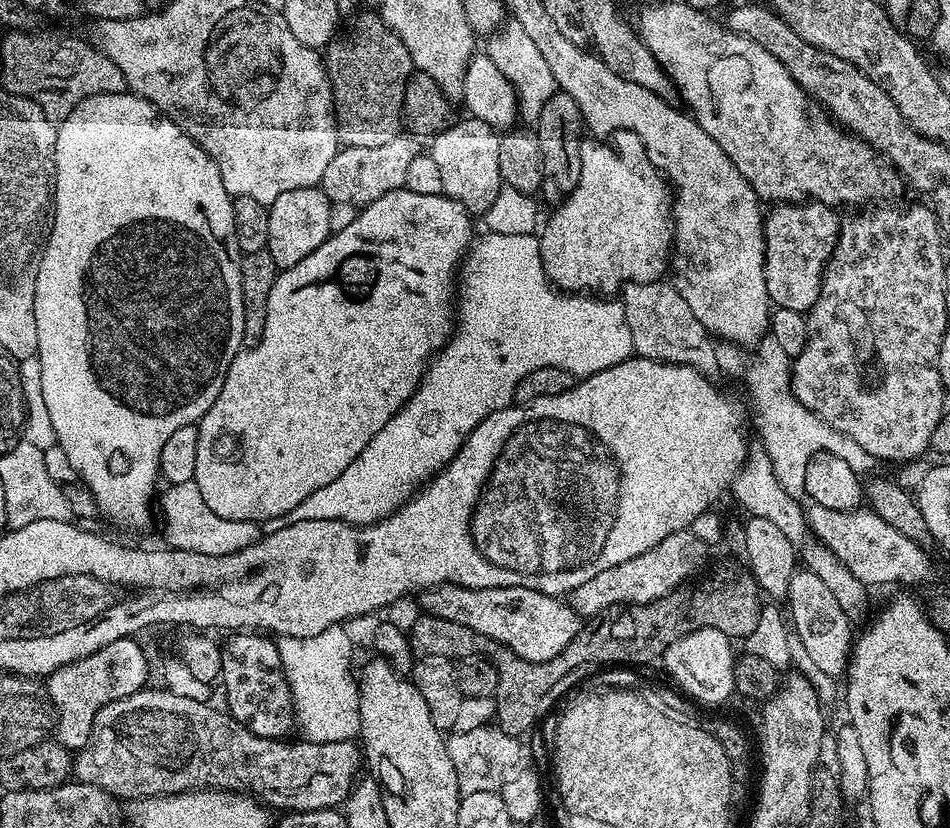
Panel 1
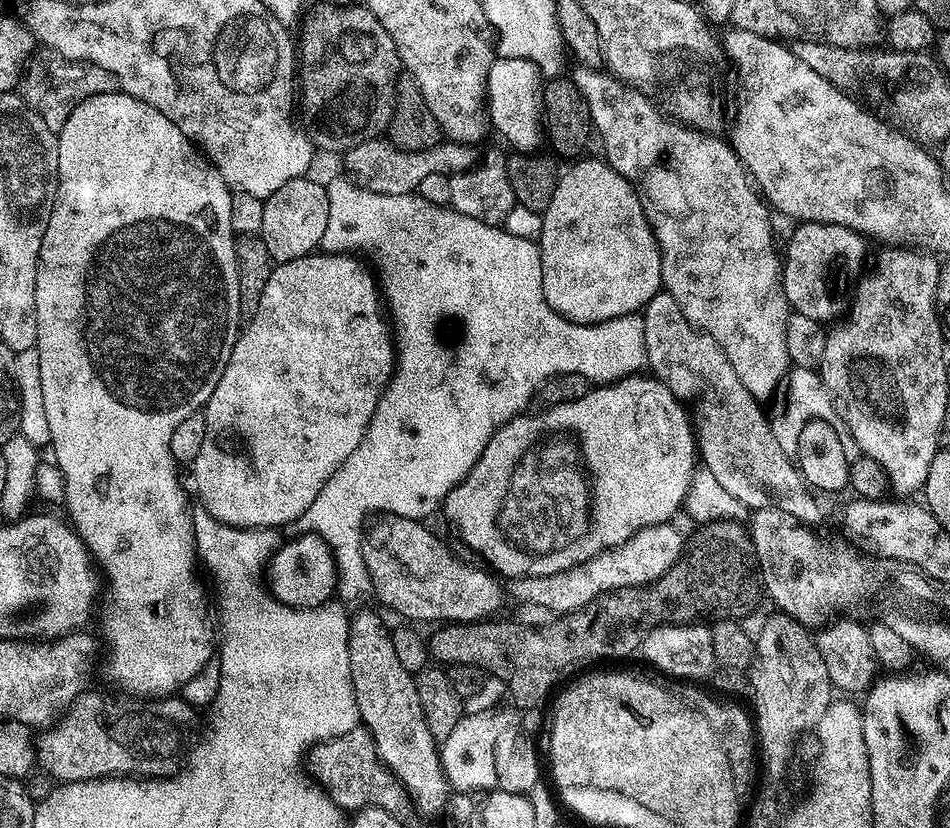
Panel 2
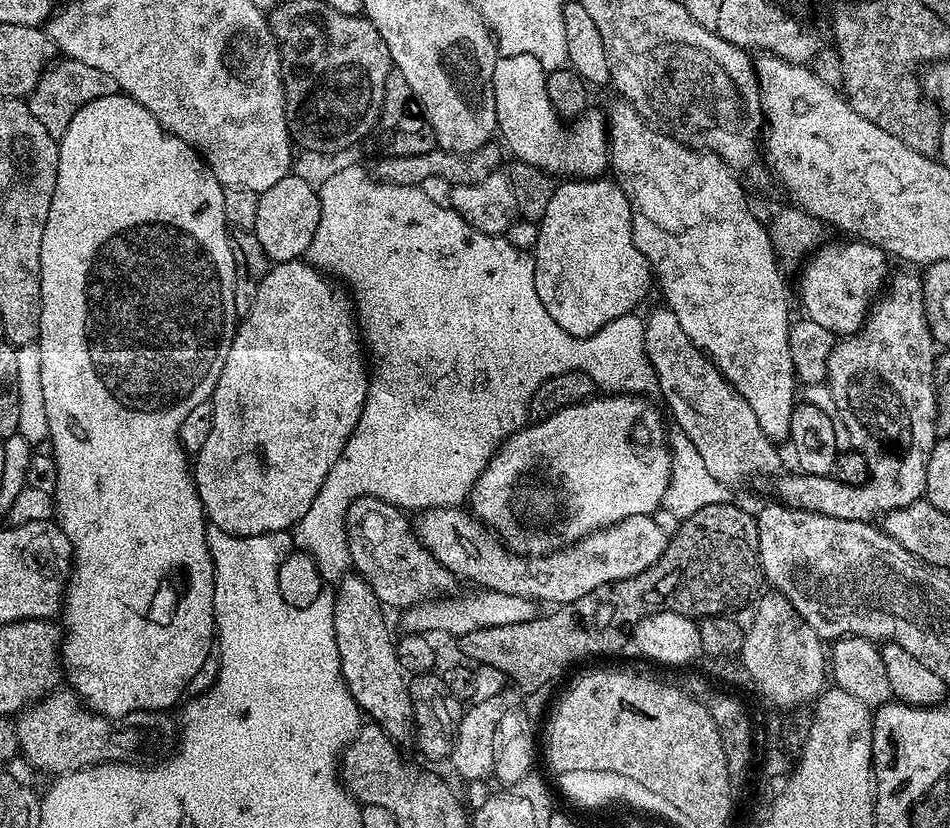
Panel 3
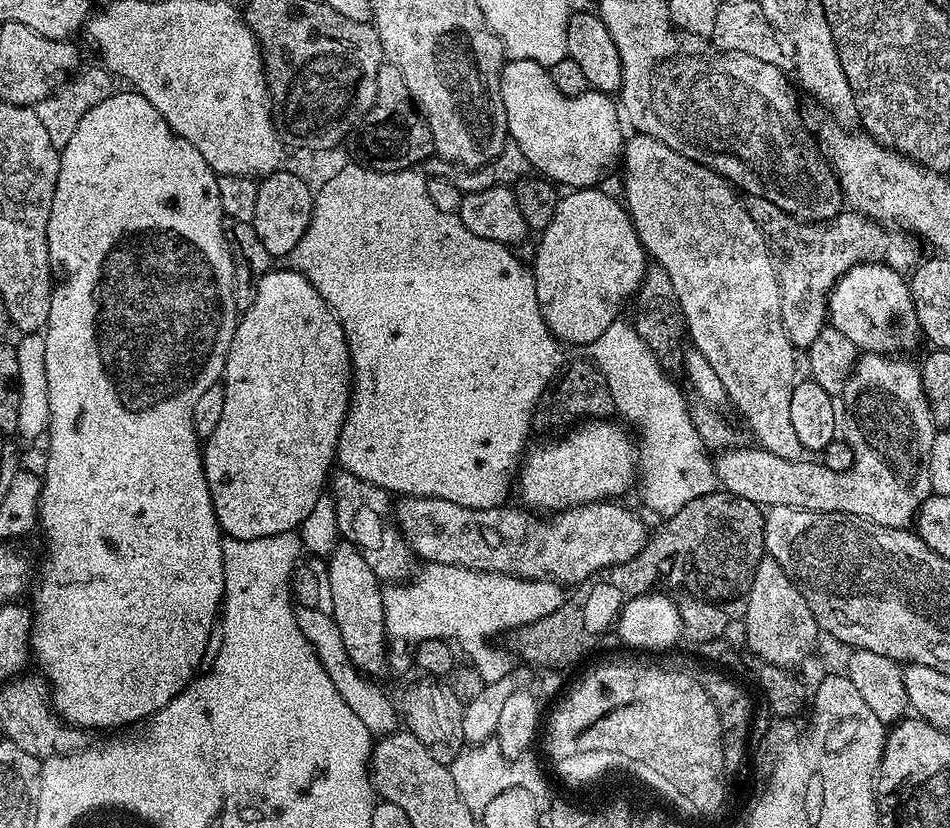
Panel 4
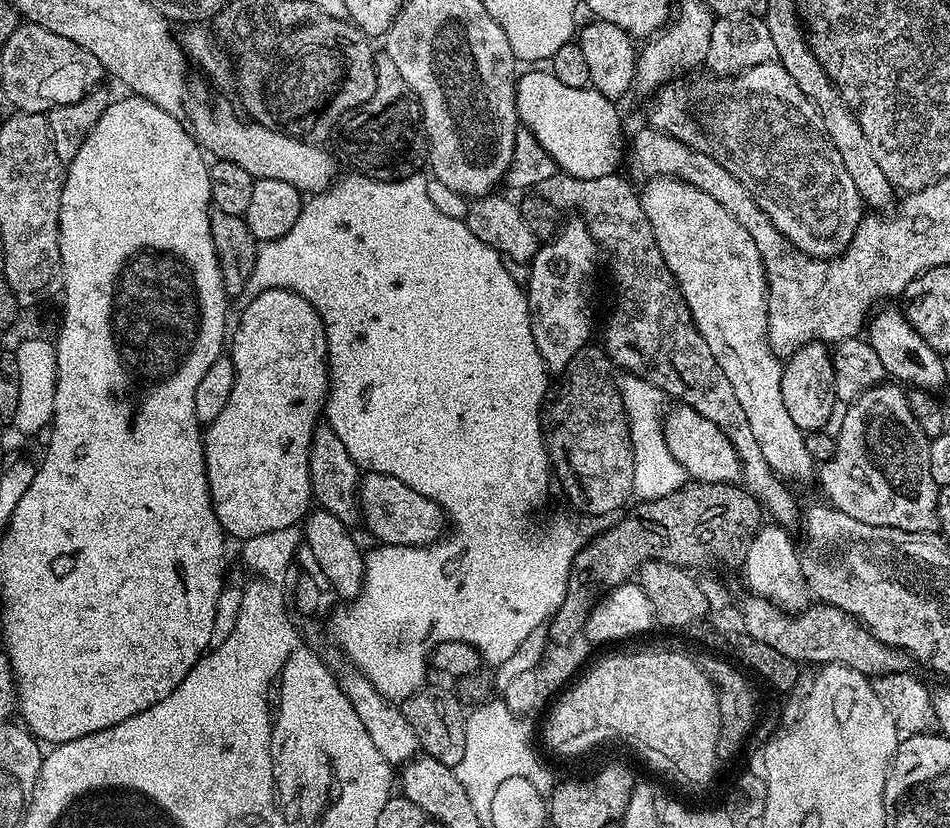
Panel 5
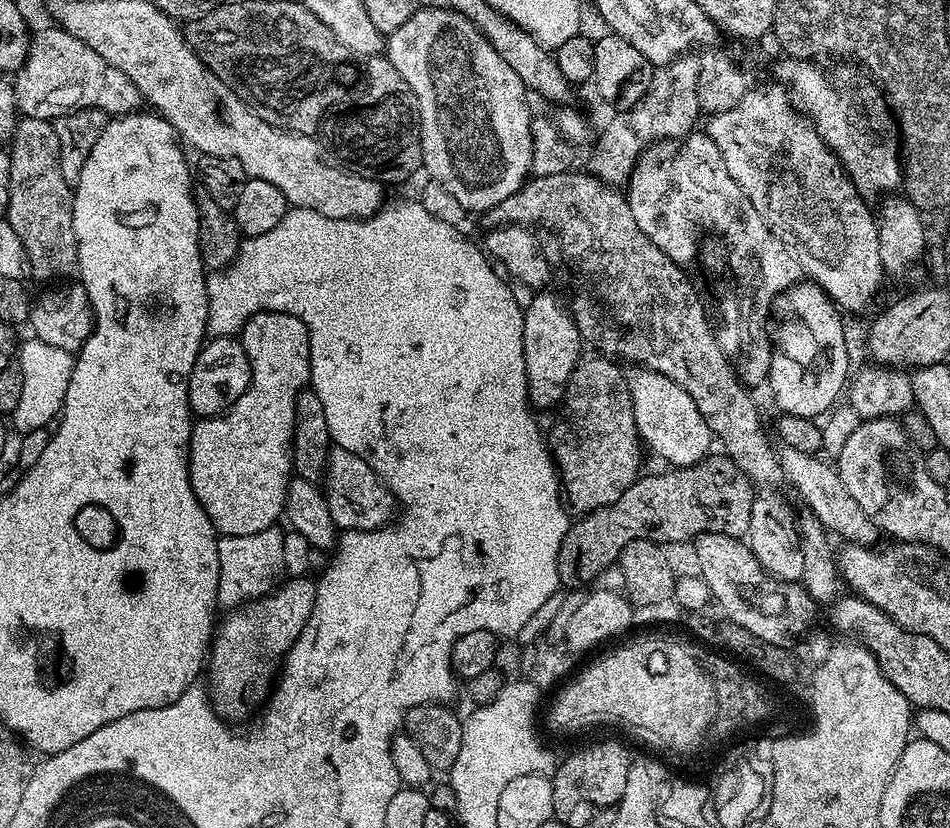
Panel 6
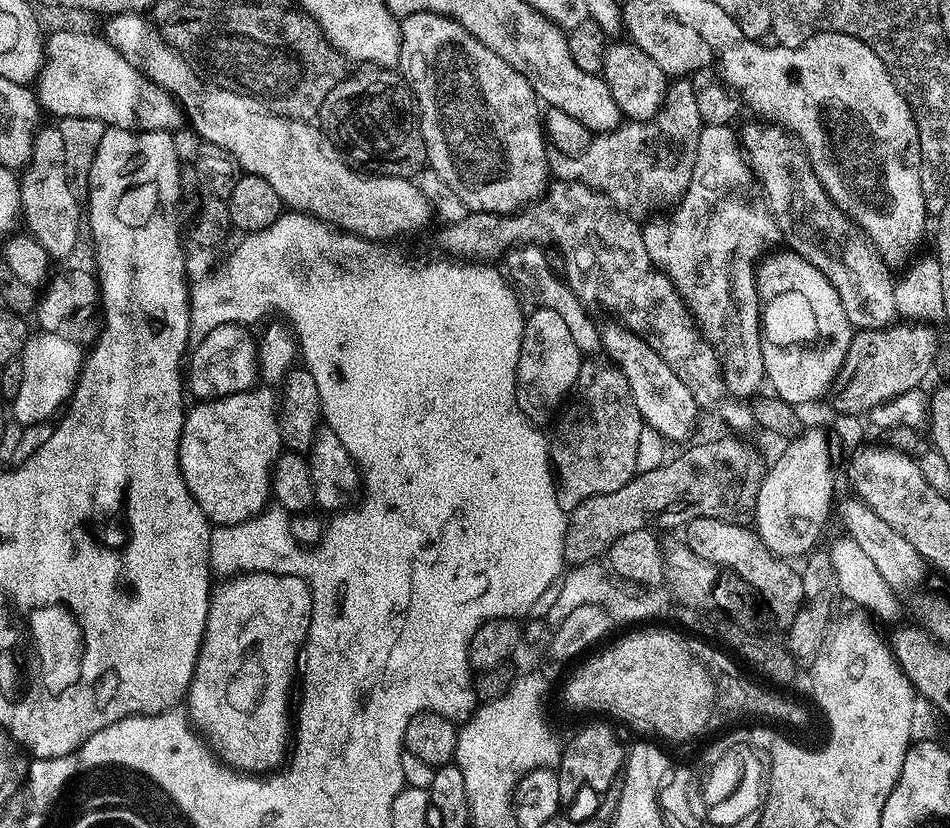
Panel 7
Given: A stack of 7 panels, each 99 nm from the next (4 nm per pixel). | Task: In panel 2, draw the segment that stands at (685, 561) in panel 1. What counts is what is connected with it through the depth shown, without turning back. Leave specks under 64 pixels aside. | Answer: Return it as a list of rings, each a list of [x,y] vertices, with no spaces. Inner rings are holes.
[[[669,522],[667,524],[655,524],[652,528],[643,528],[635,532],[620,547],[600,552],[594,558],[571,568],[569,572],[559,572],[553,576],[529,576],[517,579],[513,583],[516,585],[513,586],[512,592],[518,599],[525,600],[528,604],[537,604],[538,607],[545,608],[548,612],[571,614],[583,610],[585,606],[597,600],[599,596],[603,596],[605,592],[613,592],[623,588],[643,588],[658,578],[662,578],[662,574],[666,574],[666,570],[670,570],[670,566],[674,566],[676,559],[684,553],[686,536],[684,540],[683,534],[674,525],[675,523]]]

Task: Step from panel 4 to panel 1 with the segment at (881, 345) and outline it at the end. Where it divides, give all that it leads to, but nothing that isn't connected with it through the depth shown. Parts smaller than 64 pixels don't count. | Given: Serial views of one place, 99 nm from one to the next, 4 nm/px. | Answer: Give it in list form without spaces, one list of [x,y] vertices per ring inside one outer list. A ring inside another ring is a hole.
[[[780,202],[776,208],[764,217],[764,273],[766,274],[766,290],[777,308],[798,310],[807,313],[820,293],[824,281],[824,268],[836,245],[836,235],[840,233],[841,217],[836,216],[835,207],[815,202]]]

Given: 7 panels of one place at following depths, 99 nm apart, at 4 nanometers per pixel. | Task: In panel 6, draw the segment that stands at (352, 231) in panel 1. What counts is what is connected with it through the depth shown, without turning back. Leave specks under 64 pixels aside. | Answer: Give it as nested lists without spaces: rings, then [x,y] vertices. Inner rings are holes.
[[[289,312],[254,314],[242,336],[245,341],[252,340],[252,380],[247,390],[223,416],[197,419],[188,443],[192,489],[220,536],[258,534],[284,516],[288,481],[294,476],[292,431],[296,425],[296,400],[312,378],[308,331]]]

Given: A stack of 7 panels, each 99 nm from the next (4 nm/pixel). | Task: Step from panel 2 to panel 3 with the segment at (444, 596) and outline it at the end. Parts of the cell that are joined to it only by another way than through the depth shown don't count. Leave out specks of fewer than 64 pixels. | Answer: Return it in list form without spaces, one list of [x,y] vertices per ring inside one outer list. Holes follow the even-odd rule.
[[[372,496],[354,499],[345,515],[345,530],[351,567],[368,581],[380,603],[389,609],[415,608],[417,604],[451,593],[448,591],[458,584],[457,577],[440,565],[433,553],[421,547],[413,521],[392,504]]]

